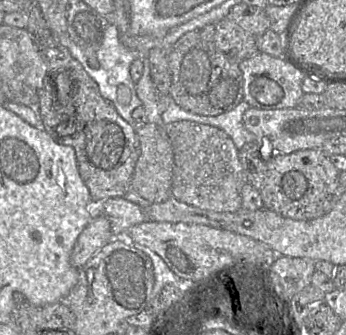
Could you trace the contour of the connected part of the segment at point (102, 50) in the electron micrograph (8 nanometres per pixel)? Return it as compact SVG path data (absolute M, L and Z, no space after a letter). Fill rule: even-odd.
M109 23L105 28L102 42L96 51L95 57L87 57L85 51L76 45L67 33L59 35L58 38L60 43L69 50L71 56L81 63L85 71L97 83L101 96L113 103L118 114L126 122L135 126L132 112L134 109L142 105L142 101L136 94L135 83L130 76L130 66L136 58L142 56L140 56L138 52L130 50L122 43L116 25ZM121 85L128 87L131 92L131 101L129 104L121 104L117 99L117 90Z

